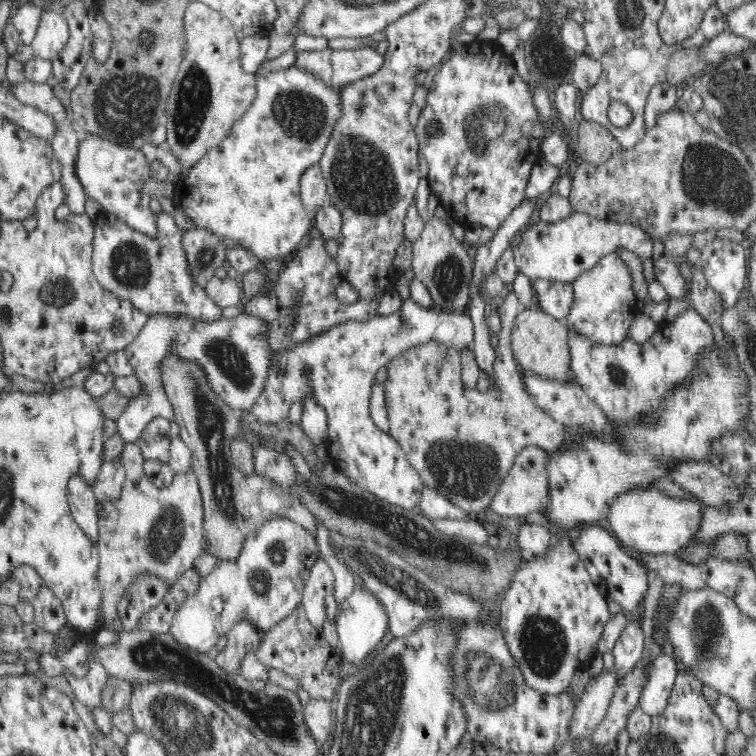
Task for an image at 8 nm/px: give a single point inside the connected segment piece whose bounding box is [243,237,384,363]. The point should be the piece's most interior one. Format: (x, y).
(302, 302)

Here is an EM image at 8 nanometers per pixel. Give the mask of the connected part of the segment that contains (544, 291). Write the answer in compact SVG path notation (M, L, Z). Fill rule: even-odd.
M542 279L532 280L531 283L542 311L561 322L570 315L574 302L572 283Z

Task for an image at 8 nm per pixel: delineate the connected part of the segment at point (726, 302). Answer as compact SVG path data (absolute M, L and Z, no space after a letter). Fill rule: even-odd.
M717 238L700 250L703 275L719 296L724 310L732 309L743 292L746 280L745 250L740 243Z

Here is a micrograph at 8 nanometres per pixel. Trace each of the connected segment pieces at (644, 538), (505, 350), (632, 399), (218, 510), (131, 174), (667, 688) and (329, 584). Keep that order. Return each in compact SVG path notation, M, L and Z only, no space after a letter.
M658 488L628 490L608 504L609 530L630 553L675 554L700 530L702 504L668 496Z
M510 291L503 300L498 315L502 322L502 372L494 370L490 388L481 392L468 388L460 374L460 350L444 343L431 341L412 347L392 358L387 368L387 379L383 382L386 389L386 410L390 423L389 433L402 447L407 460L416 469L426 487L440 491L448 500L457 504L473 517L490 508L492 497L496 494L501 480L512 468L520 449L534 445L548 454L568 445L579 445L581 436L577 436L570 427L552 420L544 413L536 401L528 394L522 380L522 368L519 366L511 349L511 329L514 320L524 310L524 306Z
M692 306L674 321L658 324L652 338L642 344L628 337L620 344L607 345L594 342L576 333L574 329L567 330L566 333L571 352L571 369L576 383L604 411L610 421L628 421L628 423L655 421L661 411L663 398L676 387L687 383L697 373L695 370L701 356L714 345L711 326Z
M166 355L159 362L159 370L165 396L173 406L174 420L180 428L179 436L192 452L192 469L203 498L203 538L209 553L217 560L233 563L248 533L276 516L289 518L316 537L318 520L286 488L268 476L256 472L246 475L236 468L231 460L230 443L244 431L243 425L232 407L212 391L204 369L178 355Z
M98 135L88 136L78 144L76 175L88 198L100 203L102 209L122 219L133 230L156 238L156 216L150 209L152 199L158 196L174 198L175 186L170 180L159 182L151 176L150 163L142 149L123 147Z
M663 652L654 660L650 678L642 690L639 710L654 718L667 708L668 700L681 672L678 662L669 652Z
M318 558L310 568L309 578L304 586L301 604L306 611L306 617L318 629L322 629L326 618L324 599L326 595L334 592L334 581L331 568L323 558Z

